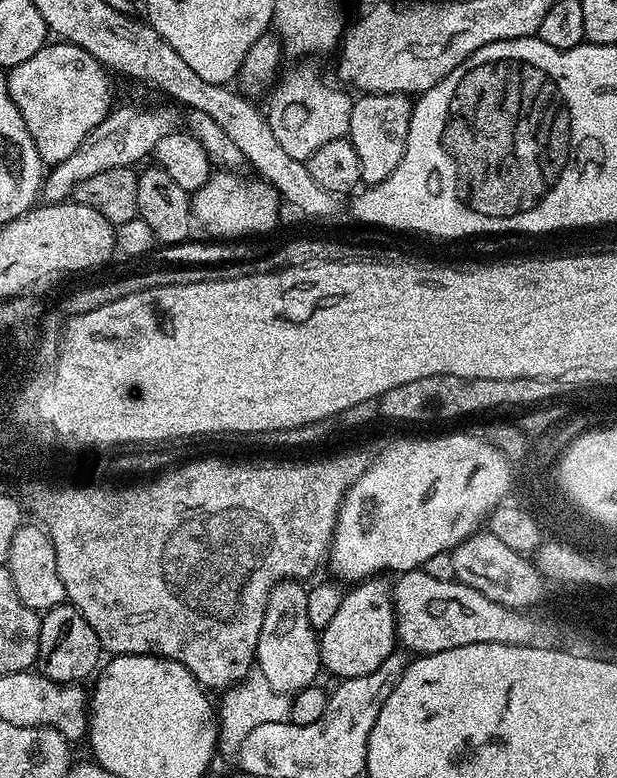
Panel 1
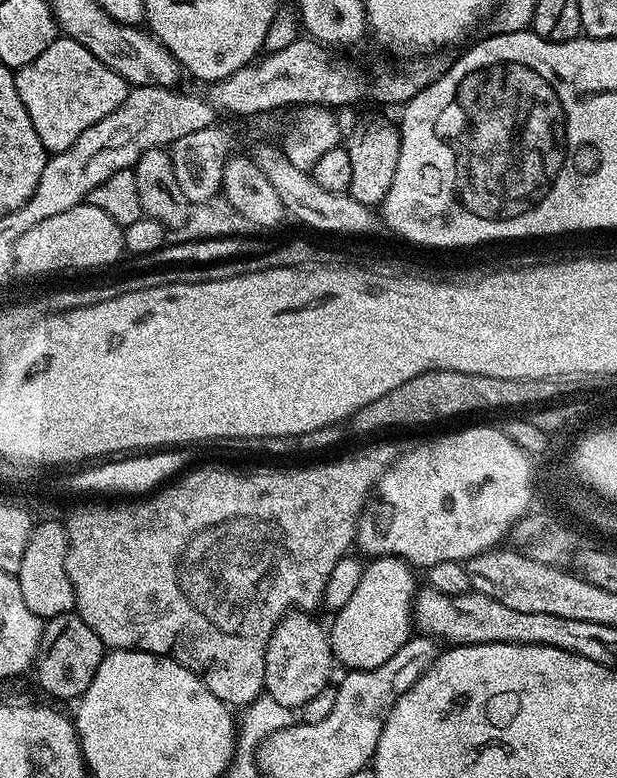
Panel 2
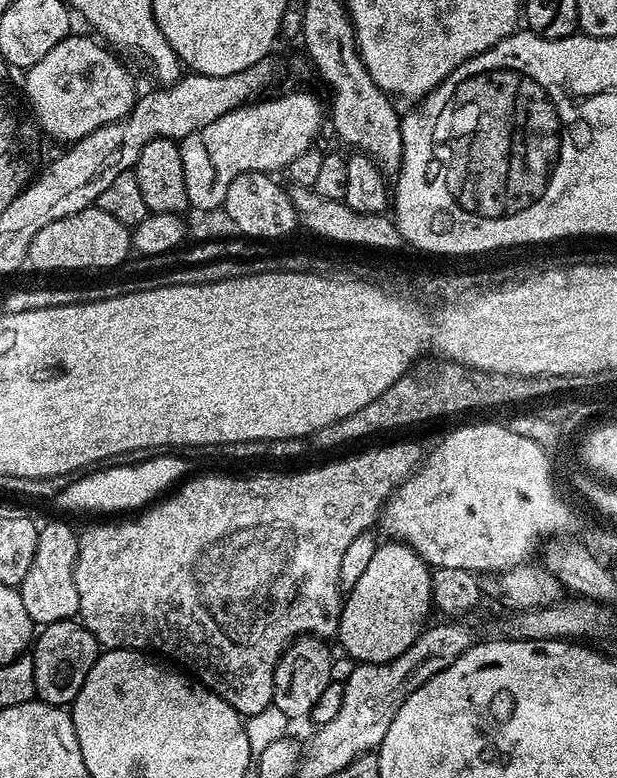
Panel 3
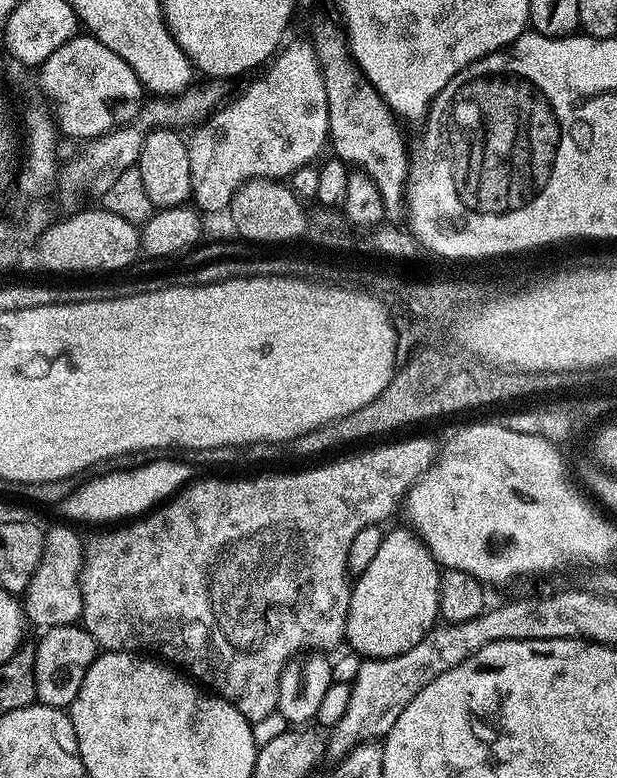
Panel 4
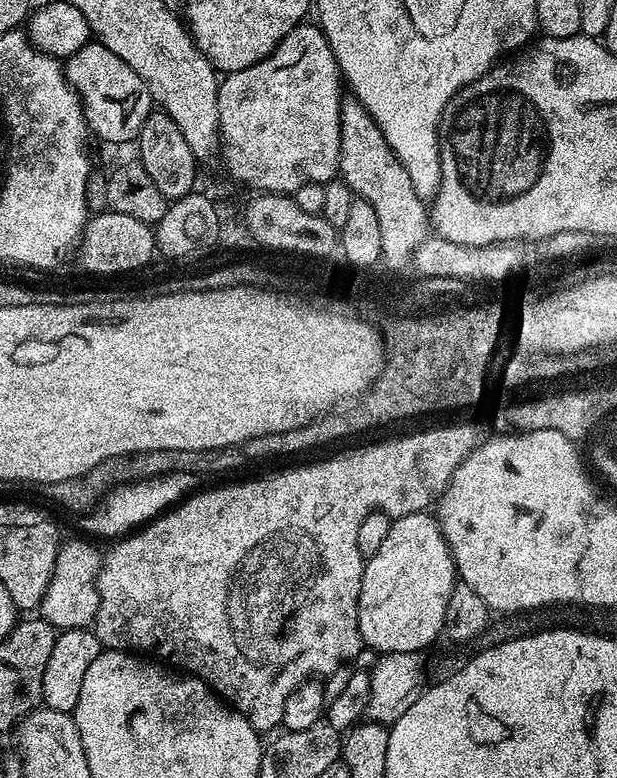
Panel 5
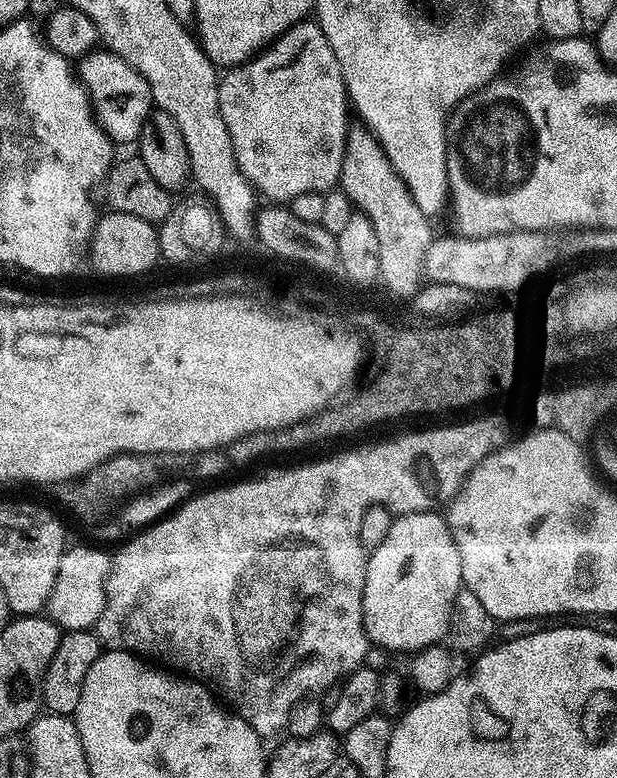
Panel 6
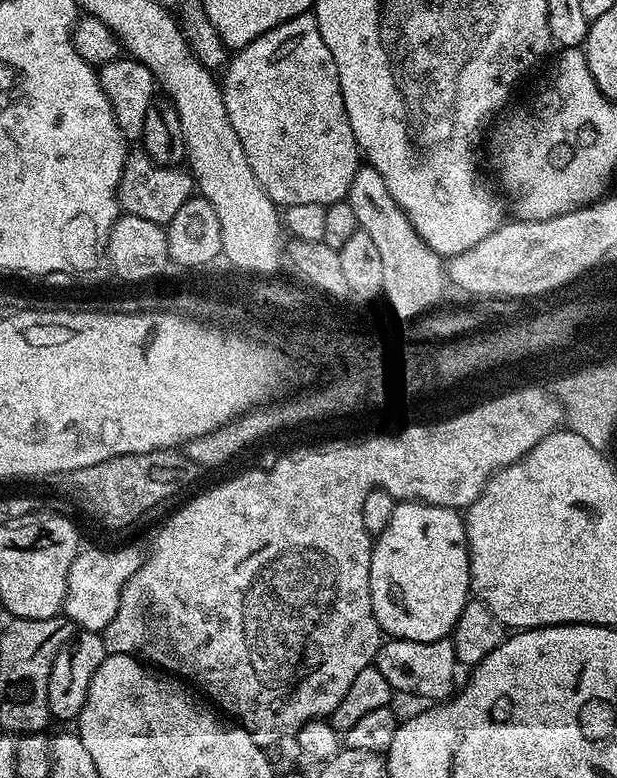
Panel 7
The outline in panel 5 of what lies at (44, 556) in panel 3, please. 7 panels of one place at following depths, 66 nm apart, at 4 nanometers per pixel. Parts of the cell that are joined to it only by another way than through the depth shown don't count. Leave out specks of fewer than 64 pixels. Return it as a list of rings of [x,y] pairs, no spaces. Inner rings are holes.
[[[84,540],[61,543],[56,554],[50,580],[40,600],[39,615],[57,630],[65,628],[88,628],[95,621],[100,605],[96,579],[100,573],[101,553],[95,552]]]

